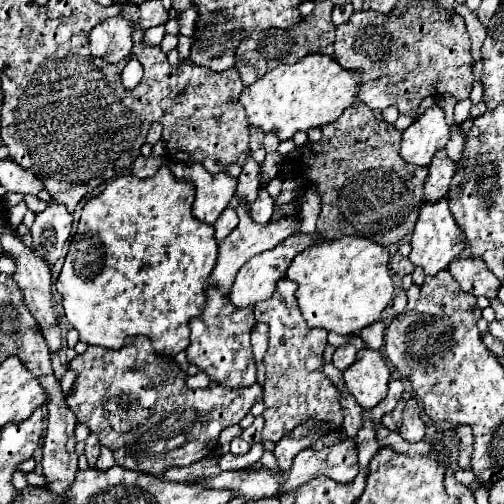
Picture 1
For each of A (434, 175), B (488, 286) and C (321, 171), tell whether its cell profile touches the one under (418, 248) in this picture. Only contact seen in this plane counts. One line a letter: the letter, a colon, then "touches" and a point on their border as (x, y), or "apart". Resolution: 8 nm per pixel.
A: touches (436, 201)
B: touches (451, 261)
C: touches (416, 219)

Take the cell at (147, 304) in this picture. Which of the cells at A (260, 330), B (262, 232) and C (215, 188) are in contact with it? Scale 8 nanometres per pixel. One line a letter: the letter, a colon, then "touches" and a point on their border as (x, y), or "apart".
A: apart
B: touches (215, 262)
C: touches (194, 195)

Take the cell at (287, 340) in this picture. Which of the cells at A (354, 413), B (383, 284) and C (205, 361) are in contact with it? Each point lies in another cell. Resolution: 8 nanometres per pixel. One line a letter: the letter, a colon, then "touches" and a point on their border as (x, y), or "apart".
A: touches (341, 411)
B: touches (299, 308)
C: touches (254, 315)

